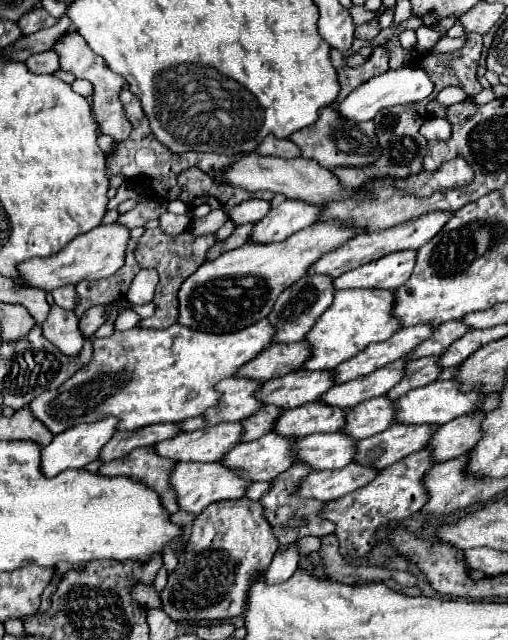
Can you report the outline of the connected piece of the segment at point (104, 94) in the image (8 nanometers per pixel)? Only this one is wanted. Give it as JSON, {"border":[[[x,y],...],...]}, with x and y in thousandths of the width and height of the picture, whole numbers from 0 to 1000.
{"border":[[[138,52],[138,55],[122,58],[122,61],[106,70],[106,80],[118,86],[118,105],[122,105],[126,111],[138,111],[138,114],[146,114],[154,123],[169,123],[169,127],[177,127],[177,130],[185,133],[181,170],[185,170],[185,183],[189,183],[189,189],[193,189],[193,195],[197,195],[197,205],[209,208],[209,211],[217,211],[217,214],[228,217],[228,220],[248,217],[248,214],[256,211],[256,198],[260,198],[260,195],[256,195],[256,189],[248,186],[244,167],[240,167],[240,161],[236,161],[236,155],[232,155],[232,145],[236,145],[236,139],[240,139],[240,133],[244,133],[244,120],[240,120],[240,117],[224,117],[224,114],[217,111],[217,105],[201,95],[201,89],[189,86],[189,83],[173,73],[173,67],[161,61],[161,55],[154,55],[154,52]]]}

